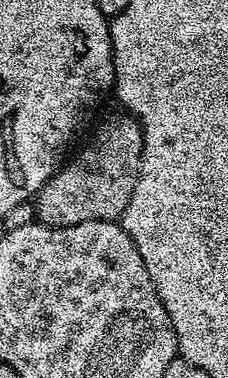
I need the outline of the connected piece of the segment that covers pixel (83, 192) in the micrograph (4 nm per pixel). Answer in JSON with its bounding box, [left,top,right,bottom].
[36,116,142,229]

